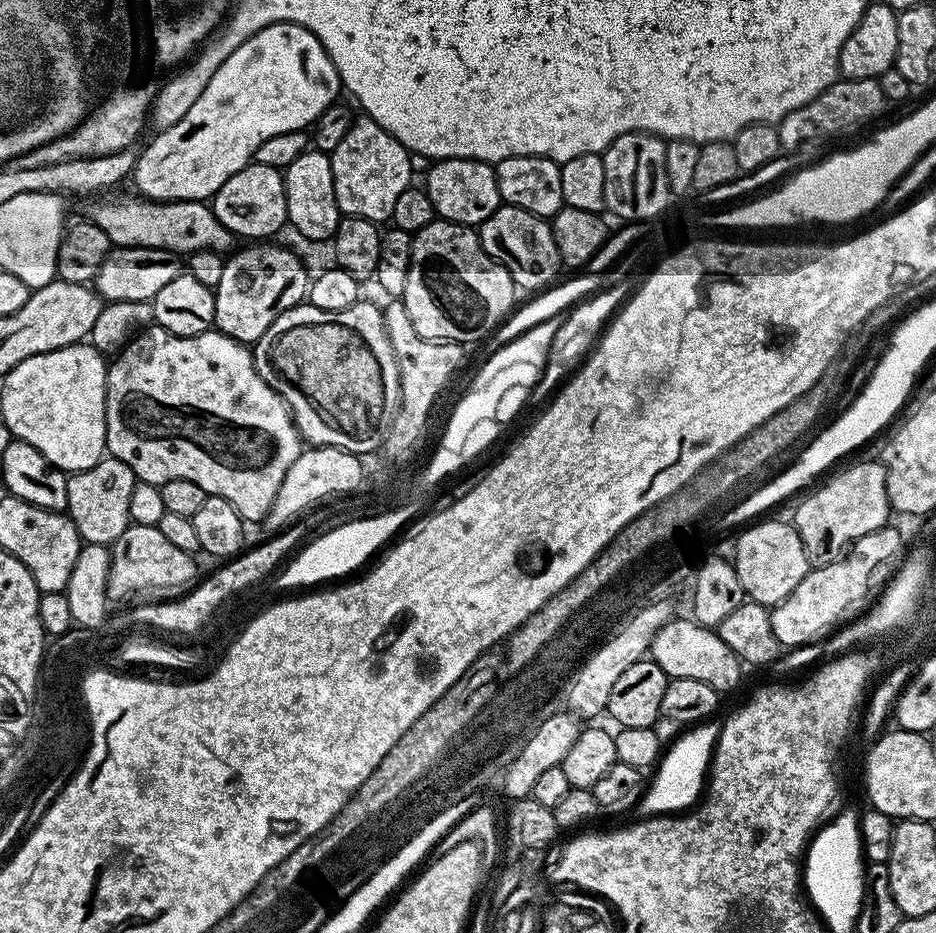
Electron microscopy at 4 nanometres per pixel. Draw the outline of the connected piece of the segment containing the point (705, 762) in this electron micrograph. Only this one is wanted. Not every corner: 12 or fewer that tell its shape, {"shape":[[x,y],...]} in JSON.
{"shape":[[719,725],[691,727],[663,753],[639,817],[691,809]]}

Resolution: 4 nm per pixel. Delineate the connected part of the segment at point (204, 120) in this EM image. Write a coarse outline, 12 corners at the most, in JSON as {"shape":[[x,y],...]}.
{"shape":[[271,24],[218,70],[131,179],[207,201],[274,134],[337,103],[300,24]]}

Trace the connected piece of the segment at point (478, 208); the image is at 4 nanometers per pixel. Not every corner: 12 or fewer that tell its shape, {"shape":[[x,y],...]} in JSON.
{"shape":[[438,160],[426,191],[437,217],[479,226],[501,207],[486,160]]}

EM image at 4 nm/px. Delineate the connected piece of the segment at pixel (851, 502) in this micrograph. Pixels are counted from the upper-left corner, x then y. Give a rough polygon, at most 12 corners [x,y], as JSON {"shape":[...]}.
{"shape":[[864,460],[796,508],[809,561],[889,523],[886,470]]}

